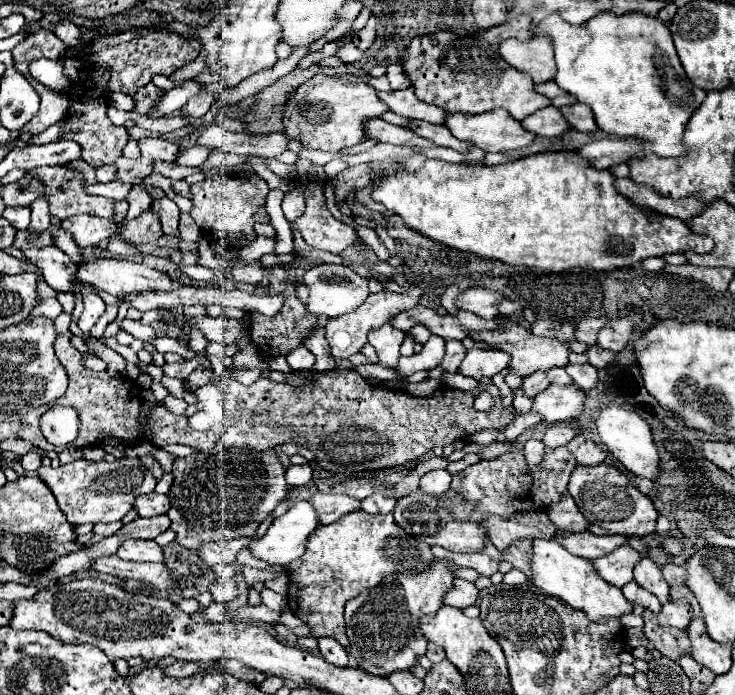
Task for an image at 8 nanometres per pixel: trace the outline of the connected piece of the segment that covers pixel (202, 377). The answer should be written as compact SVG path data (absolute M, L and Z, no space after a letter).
M196 369L196 371L192 371L192 373L184 379L184 383L188 385L190 391L196 391L196 389L200 389L202 385L206 385L206 383L210 381L210 377L212 377L210 373L206 373L206 371L198 371L198 369Z

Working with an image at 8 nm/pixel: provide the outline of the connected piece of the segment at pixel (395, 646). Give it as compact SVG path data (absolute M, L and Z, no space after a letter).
M434 561L434 565L416 575L416 577L406 577L406 575L388 575L380 585L360 593L352 601L346 603L346 633L350 639L350 653L358 661L358 667L364 669L370 675L376 677L390 677L396 671L410 671L416 663L418 657L426 653L426 639L420 631L420 617L428 615L432 617L440 607L442 607L442 597L444 593L452 587L454 575L446 569L452 565L450 561Z

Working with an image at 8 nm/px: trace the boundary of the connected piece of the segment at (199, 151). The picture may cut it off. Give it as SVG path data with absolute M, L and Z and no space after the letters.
M194 145L194 147L190 147L190 149L186 149L186 151L182 153L182 157L178 159L178 165L198 167L198 165L202 165L202 163L210 157L210 151L212 151L212 149L206 149L206 147Z

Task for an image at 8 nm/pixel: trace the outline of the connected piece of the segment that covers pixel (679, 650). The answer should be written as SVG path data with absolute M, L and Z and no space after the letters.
M644 611L642 613L644 619L644 635L650 639L650 643L668 659L678 661L682 655L690 655L690 641L686 631L674 629L674 627L666 627L666 625L658 625L656 615L652 611Z

